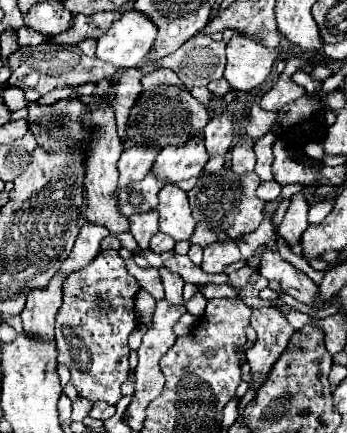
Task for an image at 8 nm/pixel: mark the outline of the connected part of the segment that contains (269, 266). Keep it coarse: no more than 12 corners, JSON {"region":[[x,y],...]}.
{"region":[[265,250],[259,274],[277,280],[281,290],[313,306],[317,284]]}

